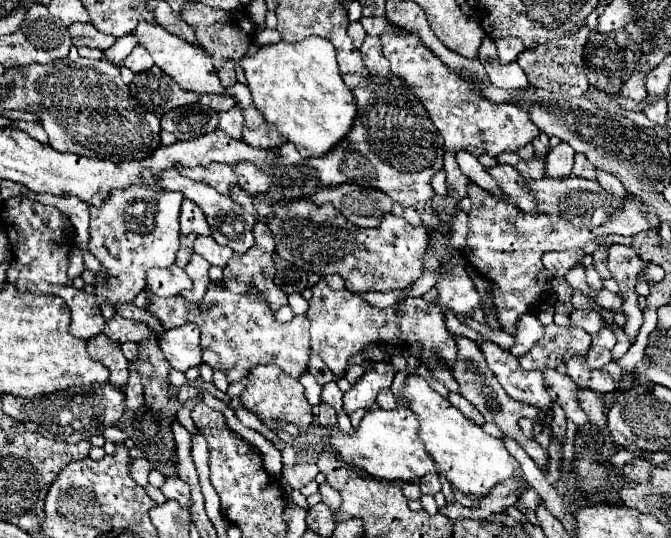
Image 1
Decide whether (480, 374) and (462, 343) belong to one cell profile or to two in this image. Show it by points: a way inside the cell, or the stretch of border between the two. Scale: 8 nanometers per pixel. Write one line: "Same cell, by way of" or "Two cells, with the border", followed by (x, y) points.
Same cell, by way of (477, 358)

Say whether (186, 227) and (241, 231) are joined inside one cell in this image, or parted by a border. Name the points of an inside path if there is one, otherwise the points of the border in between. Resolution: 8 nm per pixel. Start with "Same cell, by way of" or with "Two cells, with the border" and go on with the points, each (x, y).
Two cells, with the border (184, 198), (188, 198), (189, 200), (196, 202), (201, 207), (201, 210), (204, 212), (205, 218), (209, 223), (211, 235)

